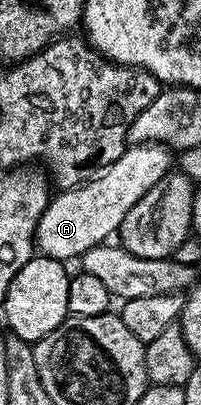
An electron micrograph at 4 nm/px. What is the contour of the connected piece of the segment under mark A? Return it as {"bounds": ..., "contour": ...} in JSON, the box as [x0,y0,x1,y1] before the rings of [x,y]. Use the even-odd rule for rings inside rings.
{"bounds":[35,142,172,260],"contour":[[[140,142],[128,147],[120,158],[112,157],[92,182],[72,185],[52,197],[35,229],[35,245],[40,255],[60,260],[82,259],[89,248],[104,245],[110,239],[107,237],[118,231],[125,216],[129,216],[129,208],[166,174],[172,173],[172,151],[160,142]]]}

